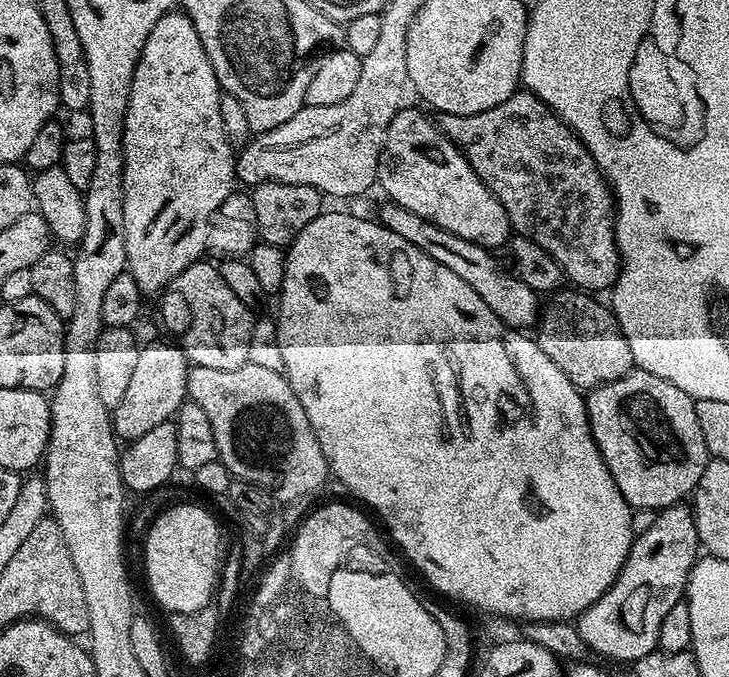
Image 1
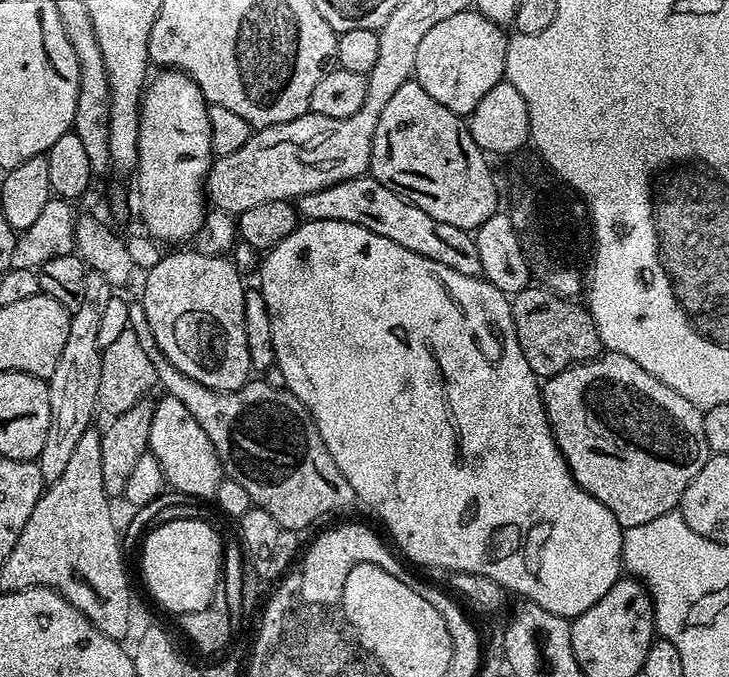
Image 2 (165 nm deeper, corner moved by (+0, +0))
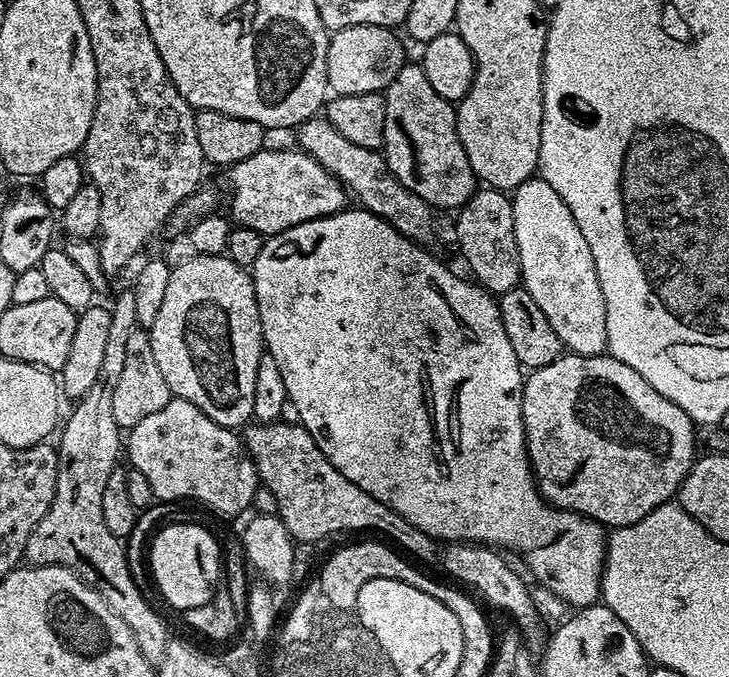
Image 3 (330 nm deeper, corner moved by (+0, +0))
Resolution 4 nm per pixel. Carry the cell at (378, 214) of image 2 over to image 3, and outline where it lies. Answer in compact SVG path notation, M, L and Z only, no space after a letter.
M265 146L258 154L250 154L250 158L227 169L227 211L239 227L249 228L267 238L290 230L290 226L333 216L349 207L350 196L341 180L327 172L307 152L295 151Z

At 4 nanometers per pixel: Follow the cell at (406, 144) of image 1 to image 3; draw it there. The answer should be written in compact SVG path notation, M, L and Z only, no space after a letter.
M405 63L383 93L386 102L386 126L382 151L394 178L433 209L459 210L478 191L478 181L458 138L453 101L442 98L426 79L419 63Z

